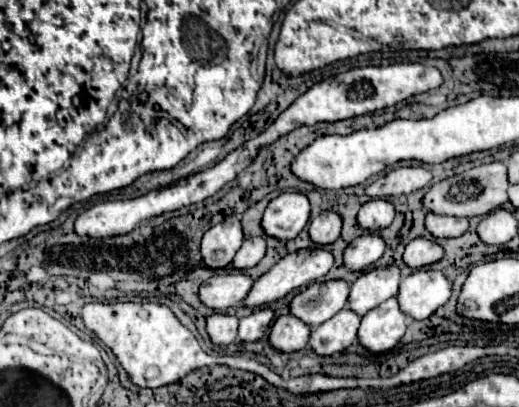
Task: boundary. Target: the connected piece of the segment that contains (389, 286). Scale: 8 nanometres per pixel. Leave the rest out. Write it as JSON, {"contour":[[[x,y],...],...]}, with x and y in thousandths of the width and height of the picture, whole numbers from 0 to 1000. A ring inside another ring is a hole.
{"contour":[[[759,651],[748,656],[728,656],[717,661],[701,676],[694,676],[678,700],[674,700],[674,725],[671,725],[671,759],[678,759],[686,774],[705,774],[713,759],[728,754],[751,730],[767,725],[767,700],[771,700],[771,661]]]}

